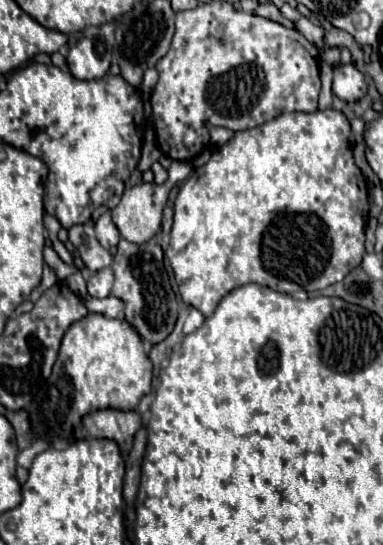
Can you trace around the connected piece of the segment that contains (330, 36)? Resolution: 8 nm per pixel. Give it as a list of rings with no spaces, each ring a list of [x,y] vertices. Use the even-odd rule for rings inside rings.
[[[332,27],[324,36],[324,47],[319,48],[320,55],[324,53],[327,48],[339,47],[346,48],[352,53],[352,59],[354,59],[354,65],[362,71],[362,65],[364,65],[364,59],[362,59],[362,49],[360,45],[356,43],[356,39],[346,31],[342,29],[336,29]]]

